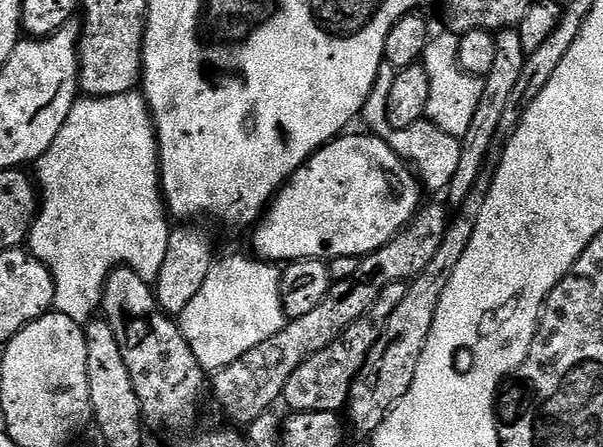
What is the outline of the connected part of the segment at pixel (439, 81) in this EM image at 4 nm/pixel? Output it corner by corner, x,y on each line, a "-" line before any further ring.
442,32
439,38
437,35
436,44
431,45
424,55
424,65
432,80
432,92
426,109
429,121
461,140
472,124
472,116
476,116
476,108
483,99
486,83
479,75
470,74
462,67
458,59
459,39
459,35
453,32

